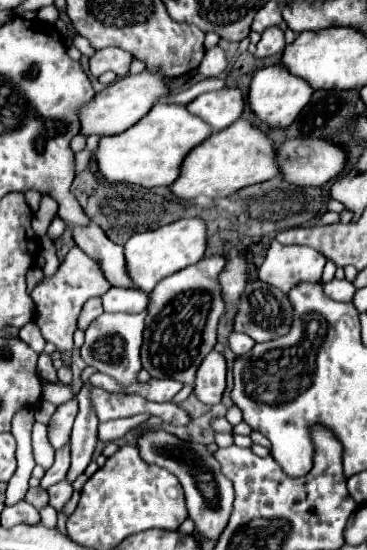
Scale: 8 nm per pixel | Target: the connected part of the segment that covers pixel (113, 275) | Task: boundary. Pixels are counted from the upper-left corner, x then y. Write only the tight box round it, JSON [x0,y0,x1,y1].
[68,222,136,290]

